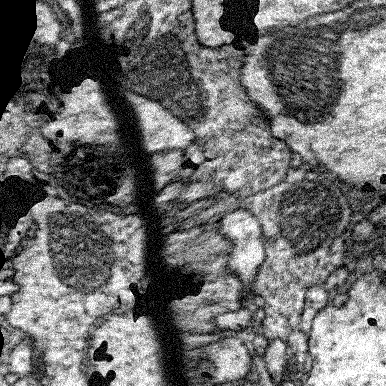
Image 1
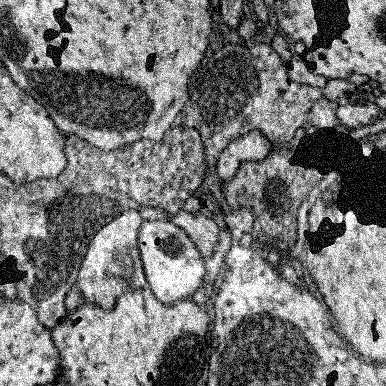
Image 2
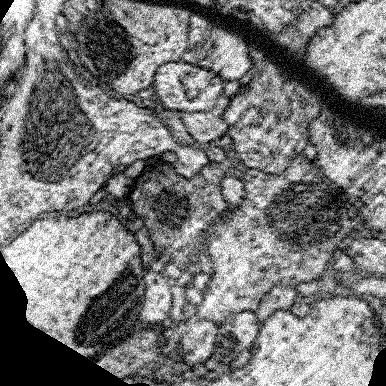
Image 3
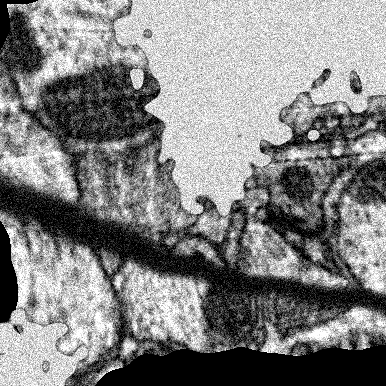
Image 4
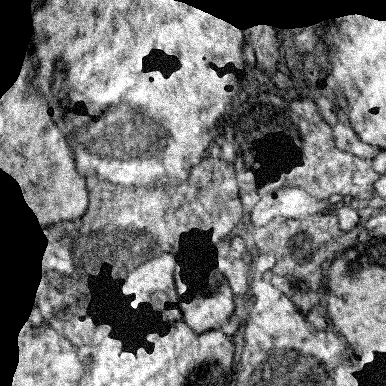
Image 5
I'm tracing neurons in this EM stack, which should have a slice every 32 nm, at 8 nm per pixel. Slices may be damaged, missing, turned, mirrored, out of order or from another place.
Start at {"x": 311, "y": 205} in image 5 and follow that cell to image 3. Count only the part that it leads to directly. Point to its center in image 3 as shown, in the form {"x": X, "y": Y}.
{"x": 231, "y": 190}

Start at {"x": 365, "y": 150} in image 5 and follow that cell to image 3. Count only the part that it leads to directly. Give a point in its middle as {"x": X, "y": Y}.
{"x": 282, "y": 297}

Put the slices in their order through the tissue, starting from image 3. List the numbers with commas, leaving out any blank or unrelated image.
3, 4, 2, 1, 5

